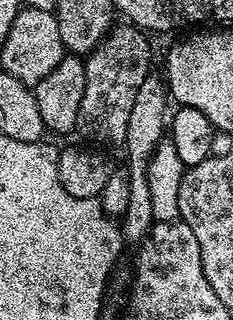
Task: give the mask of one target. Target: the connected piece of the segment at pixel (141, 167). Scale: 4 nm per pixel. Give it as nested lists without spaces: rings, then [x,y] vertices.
[[[150,72],[146,76],[146,80],[142,80],[142,88],[138,88],[138,96],[134,99],[134,109],[130,112],[130,124],[126,128],[126,140],[123,145],[123,149],[128,150],[126,171],[129,178],[130,200],[126,212],[122,216],[122,222],[124,222],[122,234],[129,243],[139,243],[148,235],[148,231],[154,225],[150,187],[147,184],[148,159],[161,142],[161,139],[165,137],[166,115],[169,113],[168,102],[170,103],[170,94],[166,89],[165,79],[161,75],[159,78],[156,72]]]

